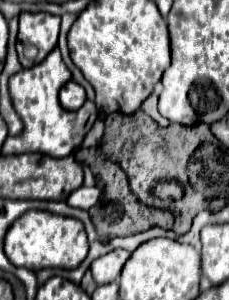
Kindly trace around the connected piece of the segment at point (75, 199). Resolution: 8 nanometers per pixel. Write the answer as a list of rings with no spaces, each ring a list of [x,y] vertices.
[[[81,186],[77,190],[73,190],[67,198],[67,204],[73,206],[73,208],[81,208],[81,210],[89,210],[91,206],[95,206],[99,202],[99,196],[101,196],[101,190],[97,186]]]

